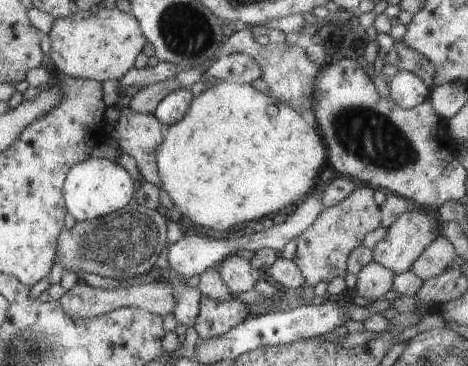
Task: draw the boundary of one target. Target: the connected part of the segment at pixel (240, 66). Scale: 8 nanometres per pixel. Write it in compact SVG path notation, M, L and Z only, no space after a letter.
M232 53L216 59L203 74L204 81L212 78L229 83L252 84L261 77L260 65L249 54Z

